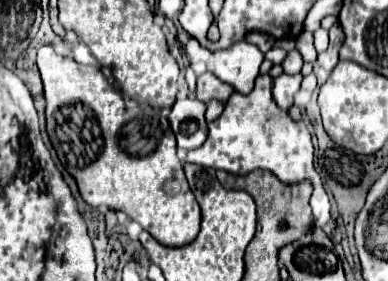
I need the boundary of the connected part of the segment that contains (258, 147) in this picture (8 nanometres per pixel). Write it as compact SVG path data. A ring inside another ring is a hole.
M264 73L256 77L256 85L252 93L232 93L232 97L226 101L226 107L222 115L208 125L208 139L202 147L188 151L186 161L222 169L236 175L246 175L254 169L266 169L272 171L280 181L286 185L296 185L300 181L310 181L314 191L310 197L310 207L314 215L314 225L324 227L330 219L330 199L322 187L322 181L314 169L314 147L312 147L312 135L304 121L294 121L288 111L280 109L272 95L274 79Z

